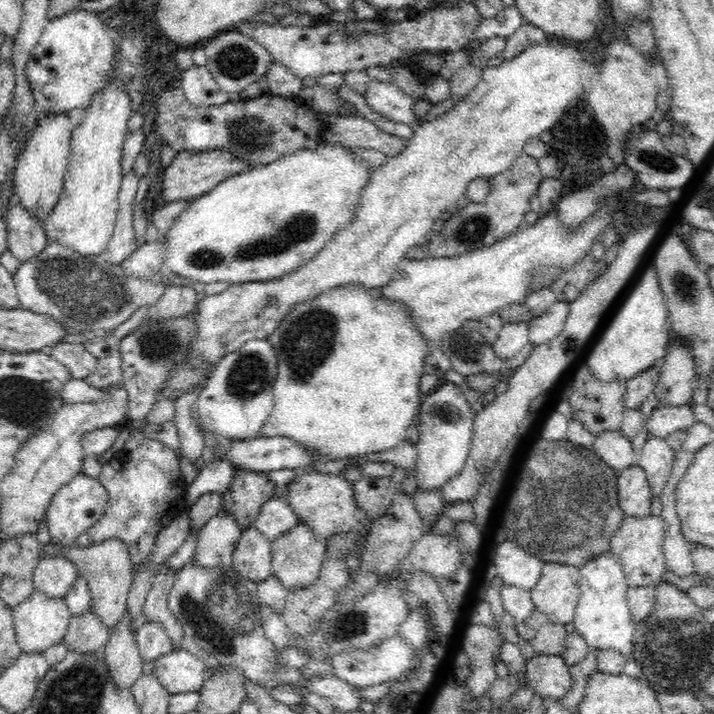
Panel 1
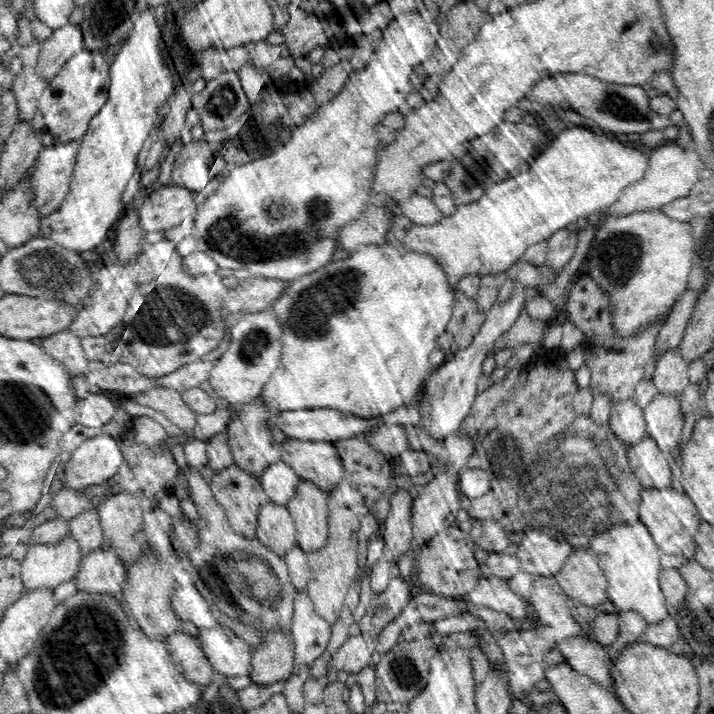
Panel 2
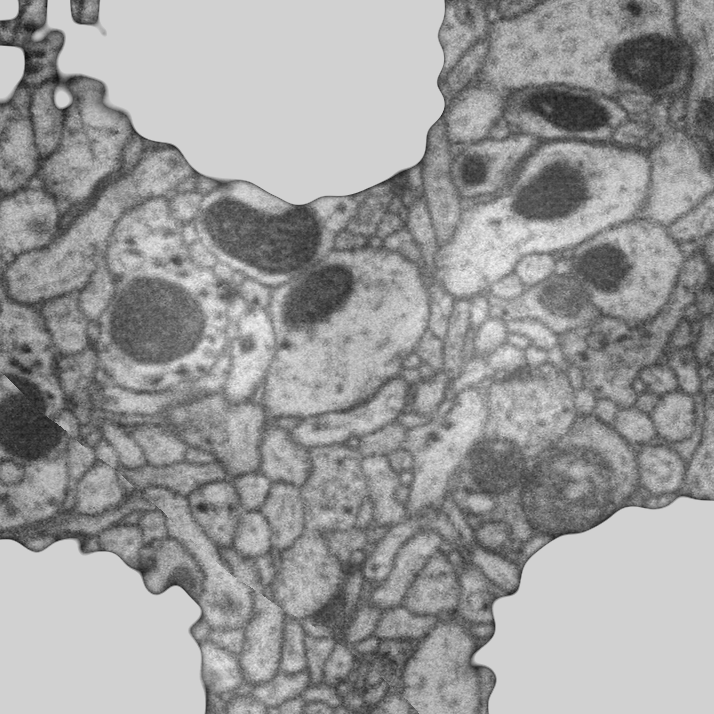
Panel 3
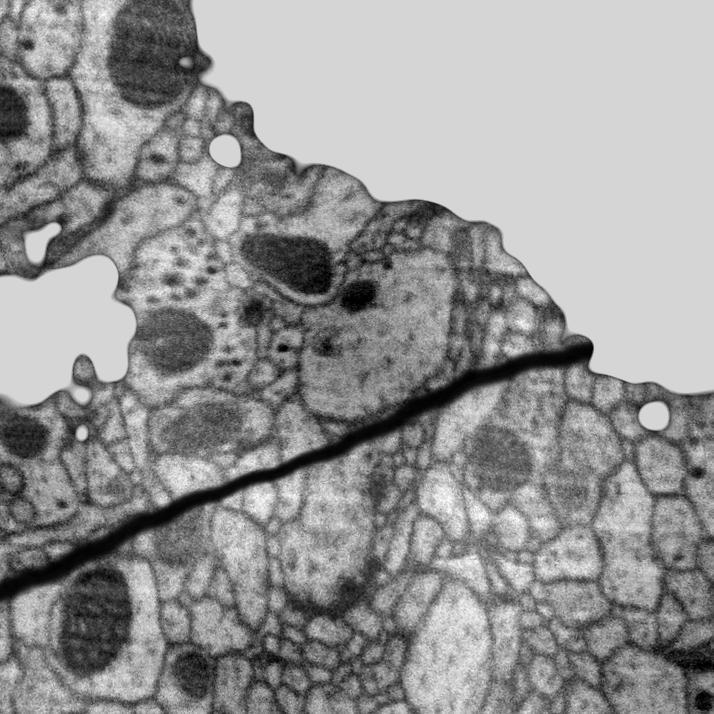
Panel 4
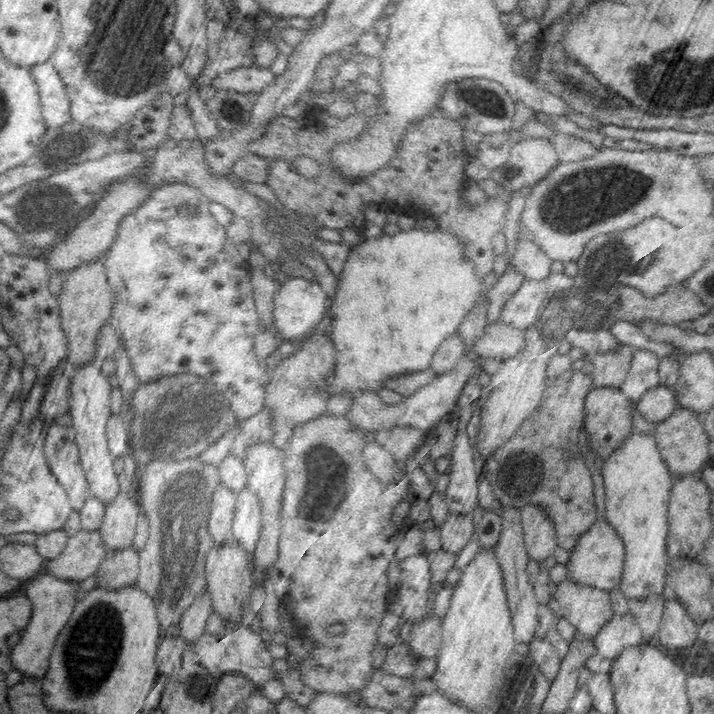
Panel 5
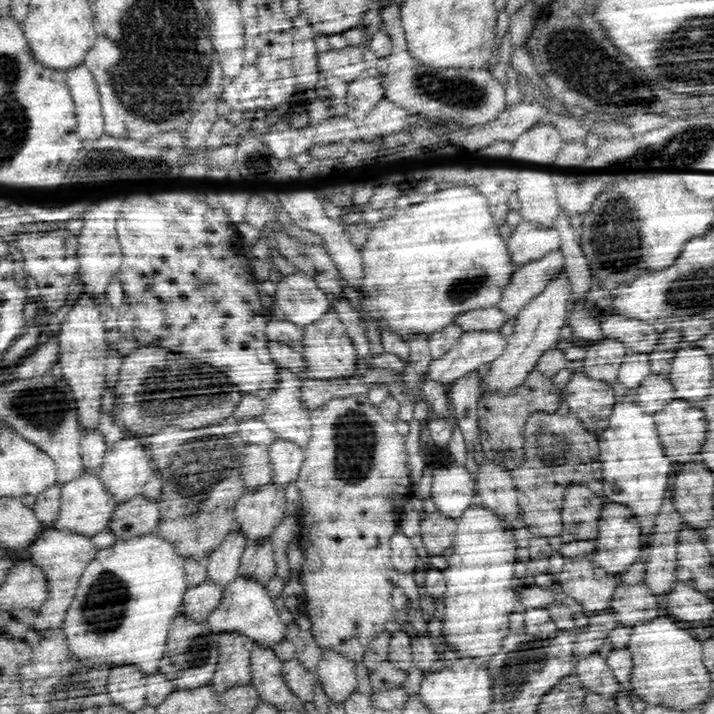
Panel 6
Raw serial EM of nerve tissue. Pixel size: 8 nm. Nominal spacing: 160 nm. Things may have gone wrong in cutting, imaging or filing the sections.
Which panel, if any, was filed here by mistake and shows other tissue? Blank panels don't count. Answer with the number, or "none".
none

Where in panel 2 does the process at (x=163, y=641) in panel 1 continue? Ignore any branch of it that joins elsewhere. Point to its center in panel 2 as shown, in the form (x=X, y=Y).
(x=192, y=605)

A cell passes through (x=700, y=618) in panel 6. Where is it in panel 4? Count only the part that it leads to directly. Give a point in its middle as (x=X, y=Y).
(x=672, y=616)

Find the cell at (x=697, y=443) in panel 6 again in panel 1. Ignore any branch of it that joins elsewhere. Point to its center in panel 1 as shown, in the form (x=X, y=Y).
(x=635, y=495)

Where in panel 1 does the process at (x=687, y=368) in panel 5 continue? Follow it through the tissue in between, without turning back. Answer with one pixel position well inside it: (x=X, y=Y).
(x=656, y=458)

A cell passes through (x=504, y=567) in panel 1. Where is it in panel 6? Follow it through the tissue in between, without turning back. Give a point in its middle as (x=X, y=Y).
(x=620, y=536)

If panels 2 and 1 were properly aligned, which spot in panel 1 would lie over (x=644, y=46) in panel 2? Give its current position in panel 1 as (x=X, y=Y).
(x=653, y=86)

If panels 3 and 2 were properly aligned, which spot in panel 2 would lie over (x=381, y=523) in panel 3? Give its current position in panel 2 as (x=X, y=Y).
(x=402, y=514)

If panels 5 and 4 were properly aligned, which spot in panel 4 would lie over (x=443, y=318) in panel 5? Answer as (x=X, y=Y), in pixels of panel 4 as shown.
(x=448, y=317)

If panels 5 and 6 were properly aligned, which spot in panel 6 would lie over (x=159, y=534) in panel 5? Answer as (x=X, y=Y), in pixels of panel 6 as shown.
(x=168, y=499)

